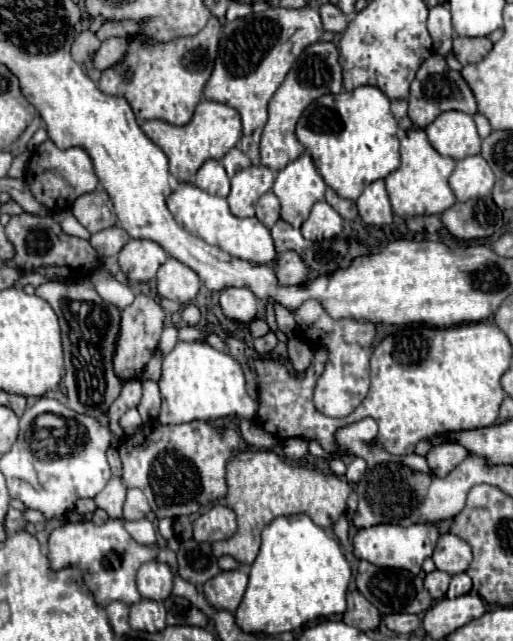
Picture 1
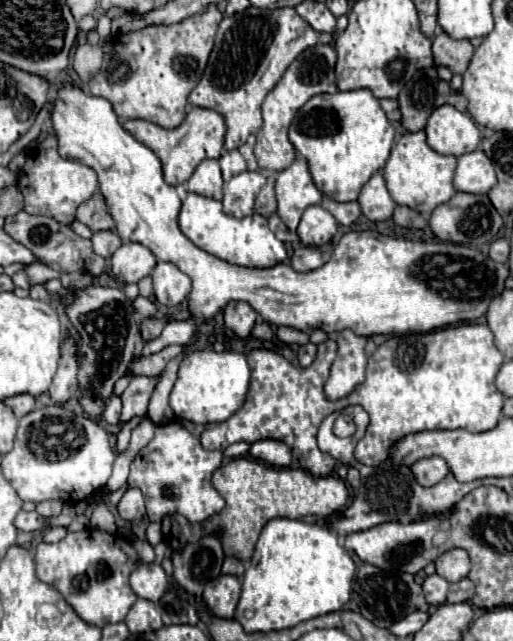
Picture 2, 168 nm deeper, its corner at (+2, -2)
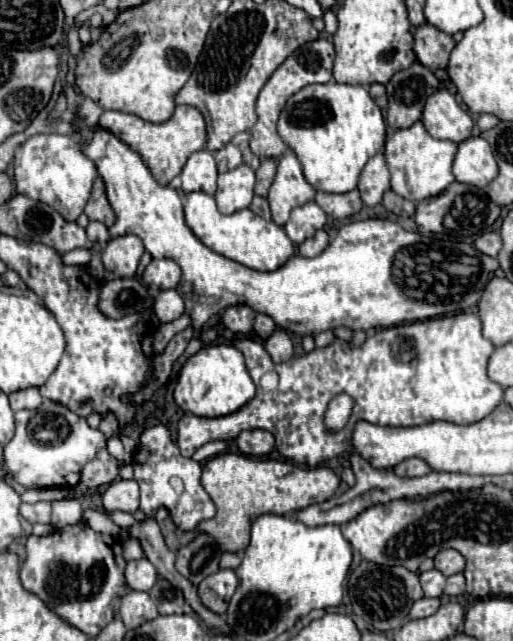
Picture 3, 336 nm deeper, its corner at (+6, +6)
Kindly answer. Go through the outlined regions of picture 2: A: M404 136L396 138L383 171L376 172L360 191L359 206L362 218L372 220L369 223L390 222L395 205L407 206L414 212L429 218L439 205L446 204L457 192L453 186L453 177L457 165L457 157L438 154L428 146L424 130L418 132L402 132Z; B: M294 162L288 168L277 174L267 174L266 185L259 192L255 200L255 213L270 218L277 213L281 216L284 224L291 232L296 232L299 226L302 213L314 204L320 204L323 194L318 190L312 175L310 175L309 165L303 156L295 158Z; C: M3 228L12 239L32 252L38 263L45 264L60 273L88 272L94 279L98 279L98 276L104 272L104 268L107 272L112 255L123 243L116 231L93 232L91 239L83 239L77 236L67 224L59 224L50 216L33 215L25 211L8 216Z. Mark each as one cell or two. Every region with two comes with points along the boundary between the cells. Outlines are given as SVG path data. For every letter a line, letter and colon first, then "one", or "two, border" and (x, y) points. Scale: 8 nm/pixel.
A: two, border (383, 171), (382, 175), (385, 186), (395, 204)
B: two, border (276, 174), (274, 177), (274, 194), (277, 212)
C: two, border (91, 239), (90, 242), (93, 250), (108, 262)

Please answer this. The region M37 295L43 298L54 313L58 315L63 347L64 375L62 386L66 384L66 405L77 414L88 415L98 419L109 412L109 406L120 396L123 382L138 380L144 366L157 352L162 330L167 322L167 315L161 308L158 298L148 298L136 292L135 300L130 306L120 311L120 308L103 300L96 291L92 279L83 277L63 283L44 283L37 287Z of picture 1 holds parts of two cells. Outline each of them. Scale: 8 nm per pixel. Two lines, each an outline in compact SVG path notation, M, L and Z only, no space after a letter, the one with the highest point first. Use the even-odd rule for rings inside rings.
M89 276L65 284L41 284L37 287L37 295L48 302L58 315L63 347L62 386L64 388L66 384L68 394L66 405L77 414L94 419L107 415L109 406L120 396L123 387L114 365L116 343L120 335L120 308L102 299Z
M136 292L135 300L130 306L121 310L120 335L116 343L114 365L117 377L122 382L138 380L144 366L148 364L150 358L157 352L162 330L167 322L167 315L161 308L158 298L153 296L148 298L140 292Z

